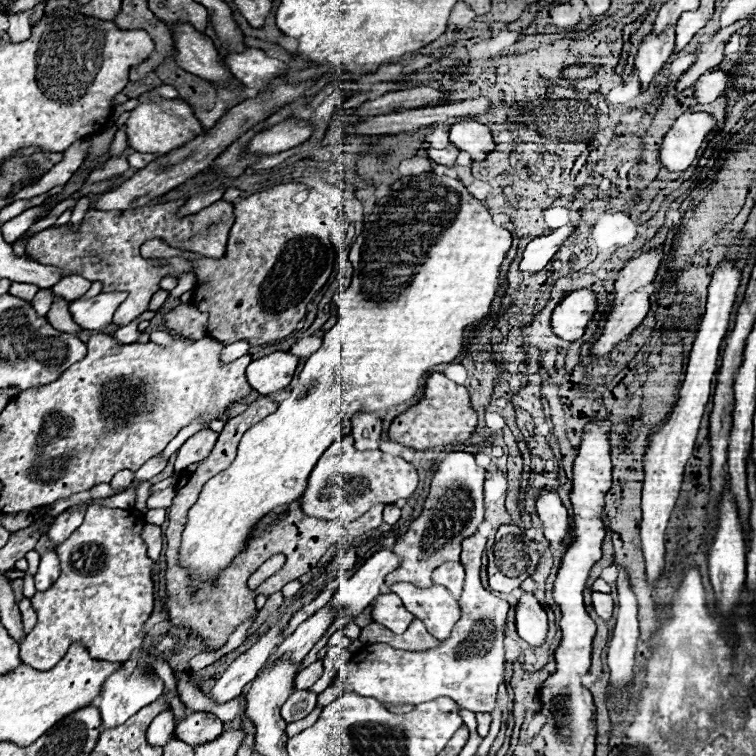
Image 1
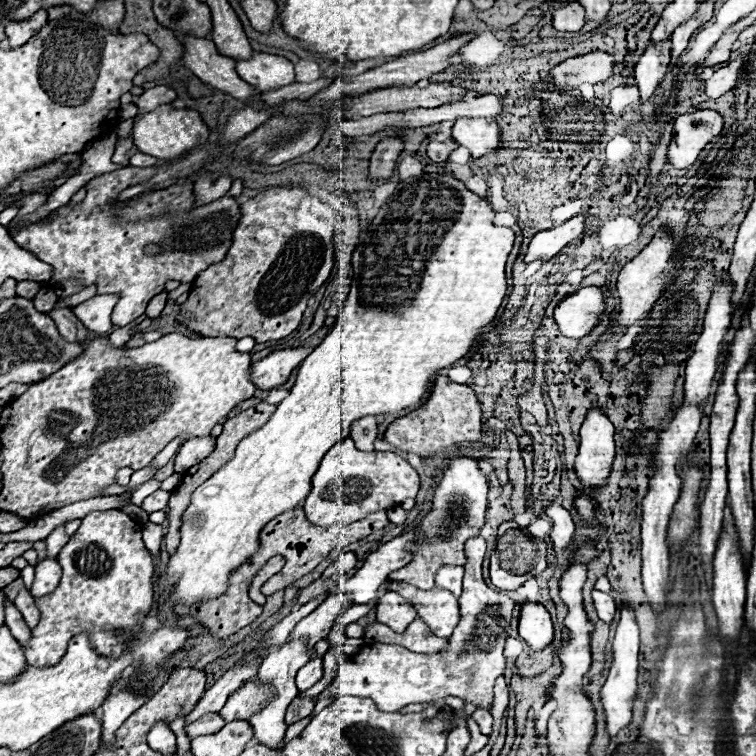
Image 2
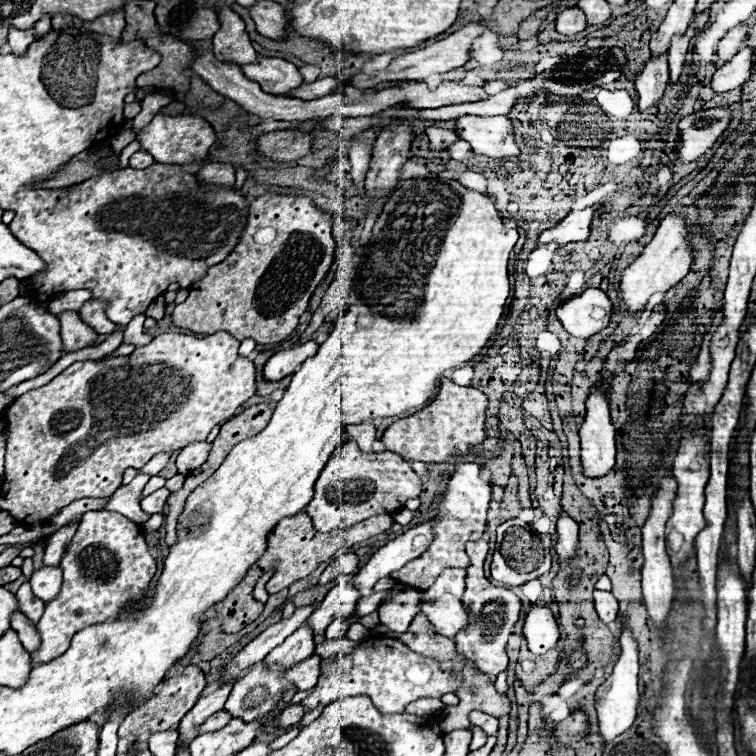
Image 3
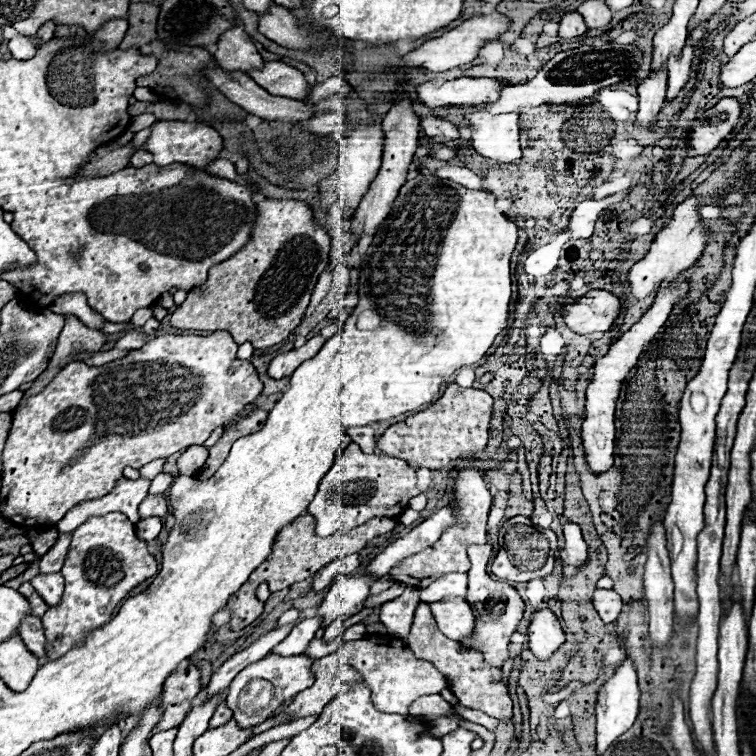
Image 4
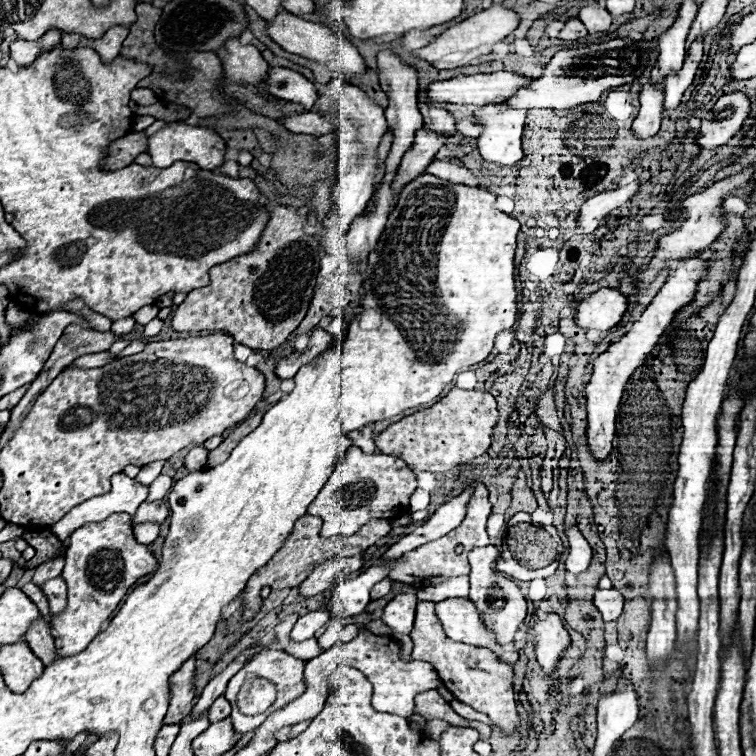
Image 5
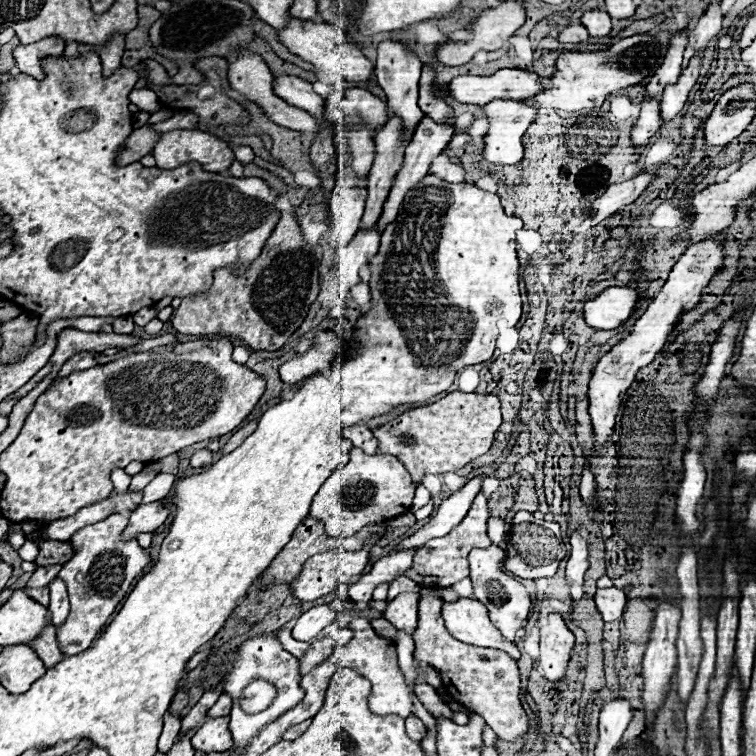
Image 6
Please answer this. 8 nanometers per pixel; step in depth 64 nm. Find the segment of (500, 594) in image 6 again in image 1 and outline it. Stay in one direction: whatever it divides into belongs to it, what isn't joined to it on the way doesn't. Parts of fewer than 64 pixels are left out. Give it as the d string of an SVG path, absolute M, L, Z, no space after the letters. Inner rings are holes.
M478 532L462 542L462 564L466 566L466 586L460 602L460 620L450 638L440 646L422 652L398 650L388 644L370 644L340 670L342 692L376 698L380 704L422 704L440 696L454 698L470 712L492 712L498 684L504 680L504 628L510 604L492 596L480 582L480 560L486 538Z

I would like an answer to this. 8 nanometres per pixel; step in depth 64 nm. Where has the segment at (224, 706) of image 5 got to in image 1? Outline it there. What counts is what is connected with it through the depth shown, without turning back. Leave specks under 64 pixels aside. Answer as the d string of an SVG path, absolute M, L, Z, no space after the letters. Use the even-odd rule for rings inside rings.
M190 712L190 716L186 716L176 728L176 738L190 746L196 746L200 742L210 742L218 738L222 728L224 728L222 720L218 720L214 714Z

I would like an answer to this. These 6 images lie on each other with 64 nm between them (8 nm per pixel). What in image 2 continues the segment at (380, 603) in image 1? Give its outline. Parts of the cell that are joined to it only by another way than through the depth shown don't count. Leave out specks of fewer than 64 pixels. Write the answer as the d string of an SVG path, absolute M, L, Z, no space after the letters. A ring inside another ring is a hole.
M386 592L376 604L376 618L378 622L390 626L394 632L402 634L406 626L416 618L416 614L414 608L410 608L410 602L406 602L406 598L394 592Z

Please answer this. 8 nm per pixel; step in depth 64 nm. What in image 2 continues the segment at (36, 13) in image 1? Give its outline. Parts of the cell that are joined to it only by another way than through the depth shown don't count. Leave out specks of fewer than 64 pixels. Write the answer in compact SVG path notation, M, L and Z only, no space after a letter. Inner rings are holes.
M40 10L38 14L34 14L26 22L10 22L6 26L6 36L8 36L10 46L12 48L24 46L38 30L42 30L42 26L46 26L46 22L48 22L48 12L46 10Z

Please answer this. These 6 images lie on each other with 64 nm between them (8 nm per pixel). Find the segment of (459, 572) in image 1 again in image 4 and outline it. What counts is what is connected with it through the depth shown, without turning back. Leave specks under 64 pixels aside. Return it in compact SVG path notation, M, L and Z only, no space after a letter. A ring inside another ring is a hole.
M446 574L432 582L428 588L420 590L420 600L422 602L438 602L446 596L458 596L464 598L468 590L468 576L466 574Z

